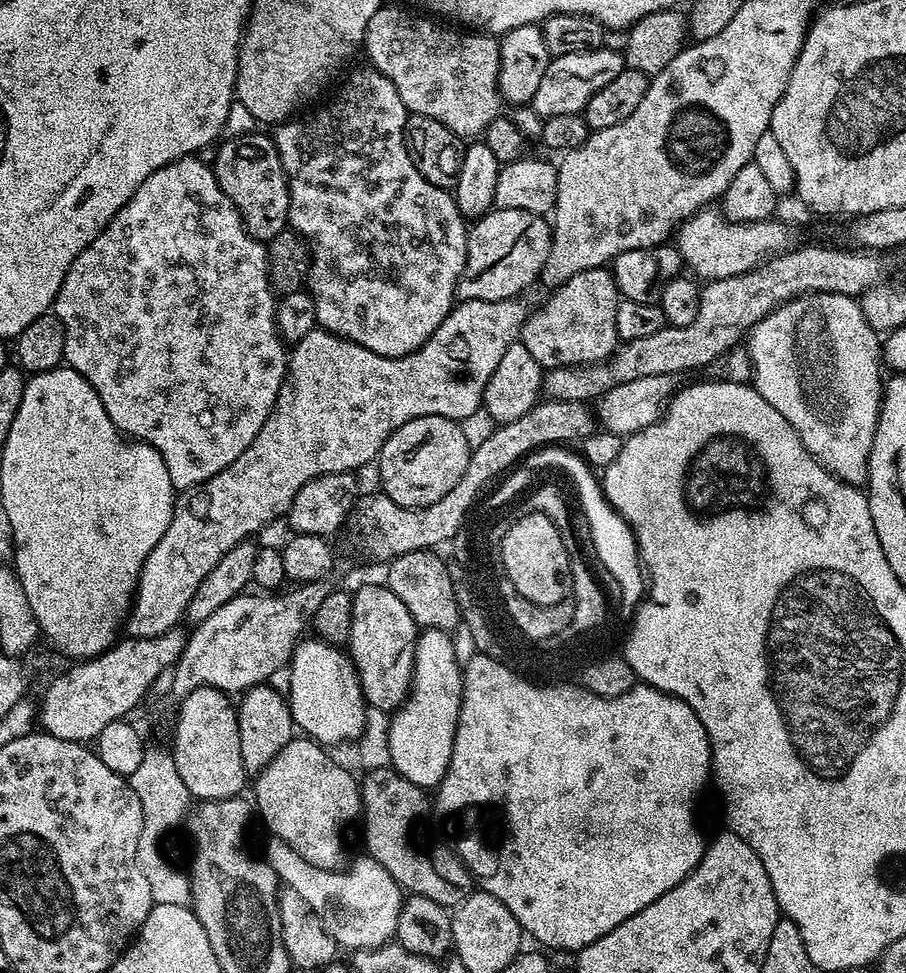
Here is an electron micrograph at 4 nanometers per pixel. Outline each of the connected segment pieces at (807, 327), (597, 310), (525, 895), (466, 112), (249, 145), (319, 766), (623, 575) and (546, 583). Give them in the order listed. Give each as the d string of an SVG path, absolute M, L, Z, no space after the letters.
M812 292L809 296L799 296L790 302L786 302L780 308L776 308L769 314L761 318L746 337L746 351L752 359L752 387L794 426L798 438L802 438L802 446L812 457L818 461L828 472L833 472L842 482L864 486L868 483L868 463L870 462L870 450L874 446L874 434L876 433L876 423L880 417L880 401L882 399L882 379L880 380L880 368L882 369L882 340L876 329L866 322L862 314L859 303L853 297L834 294L833 292Z
M607 267L591 268L574 274L544 304L541 312L533 311L520 331L519 343L530 350L541 368L569 368L579 364L598 364L608 359L618 347L620 335L614 326L621 294L616 279Z
M472 654L468 664L466 660L462 675L464 689L454 734L454 750L450 754L450 766L434 792L434 812L436 808L438 815L448 816L452 823L456 831L454 851L460 861L467 864L479 891L494 894L494 898L498 898L502 906L514 914L527 935L529 932L538 943L548 948L561 948L564 952L575 954L581 948L590 946L590 942L602 938L602 934L610 934L614 926L626 922L626 918L638 914L638 910L646 910L650 902L662 898L666 890L678 886L678 882L695 870L706 847L706 836L700 833L696 825L696 799L704 783L710 780L712 747L702 722L698 722L698 714L690 710L686 702L641 683L637 683L626 694L614 698L599 696L575 683L552 682L545 692L536 692L536 688L520 684L516 676L508 676L502 662L498 662L495 656L479 654Z
M380 7L366 26L362 48L365 53L368 51L367 63L386 78L390 78L390 82L394 82L398 98L402 98L411 115L434 118L434 122L442 122L446 130L461 138L479 137L486 130L486 126L490 126L490 122L494 122L502 112L498 86L499 39L495 35L485 34L479 30L447 28L446 25L439 24L444 22L431 15L428 16L407 12L404 8Z
M253 130L225 141L220 149L215 149L210 164L218 186L222 186L222 194L234 202L245 230L254 239L261 242L273 240L278 233L289 227L290 210L288 176L284 173L282 158L278 158L275 139L271 135L263 136L260 130Z
M293 738L289 744L282 746L274 759L255 777L256 800L254 808L264 819L266 827L277 840L286 842L290 850L302 854L310 866L318 866L322 870L337 871L345 863L344 844L340 839L344 836L344 827L348 820L361 815L362 788L334 757L328 756L329 749L307 738Z
M545 446L532 453L530 463L536 468L557 468L565 472L576 483L576 492L580 495L580 504L584 507L584 520L588 523L588 532L592 535L592 548L596 551L599 562L606 568L613 580L619 585L620 610L631 617L646 592L646 574L640 559L640 549L632 537L630 527L618 513L612 509L604 496L604 489L597 473L588 465L579 451L567 452L564 446Z
M525 511L524 520L516 520L508 529L503 529L503 536L500 542L500 563L505 575L513 583L514 589L522 598L526 598L534 604L540 604L542 607L554 606L563 600L569 599L572 591L572 566L573 557L569 551L562 546L562 538L556 535L554 522L546 518L546 514Z

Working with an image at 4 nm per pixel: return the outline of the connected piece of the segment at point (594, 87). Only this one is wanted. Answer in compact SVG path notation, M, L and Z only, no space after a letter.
M611 46L593 52L551 57L546 74L542 74L542 83L538 90L534 90L531 107L543 118L583 113L586 102L590 102L590 98L594 98L594 94L598 94L598 90L602 90L606 82L614 82L614 78L622 74L625 66L623 55L617 49L615 52Z

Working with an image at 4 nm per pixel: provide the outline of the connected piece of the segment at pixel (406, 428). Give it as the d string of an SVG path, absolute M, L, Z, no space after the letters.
M423 416L406 422L382 446L378 457L380 464L380 484L383 495L389 496L396 504L404 508L425 508L431 504L451 497L454 486L458 486L458 478L466 474L466 466L470 449L466 437L462 435L459 423L447 420L444 416Z

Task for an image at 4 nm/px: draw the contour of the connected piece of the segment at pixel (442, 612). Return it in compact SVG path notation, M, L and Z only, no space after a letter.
M435 551L407 552L401 556L393 556L388 568L386 586L394 594L398 594L402 606L410 610L414 622L421 628L437 628L451 633L452 628L460 628L462 621L459 602L455 600L454 588L451 585L448 564Z

